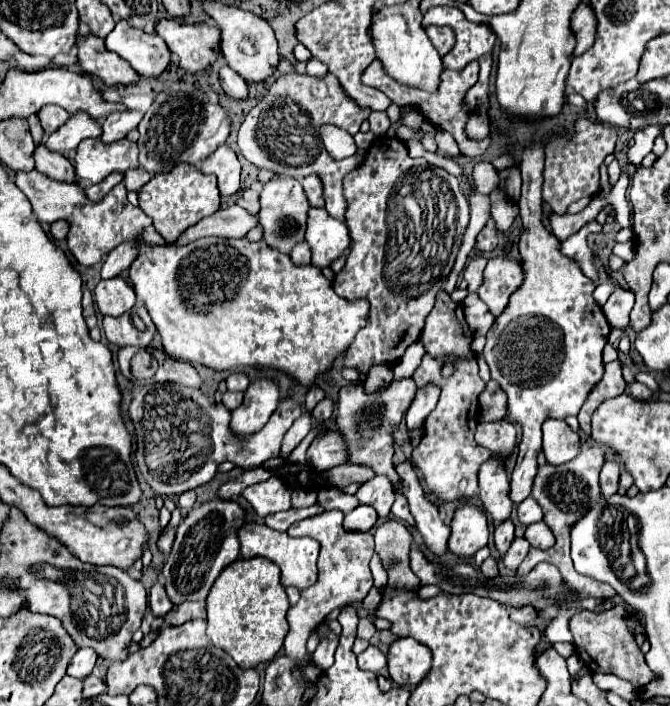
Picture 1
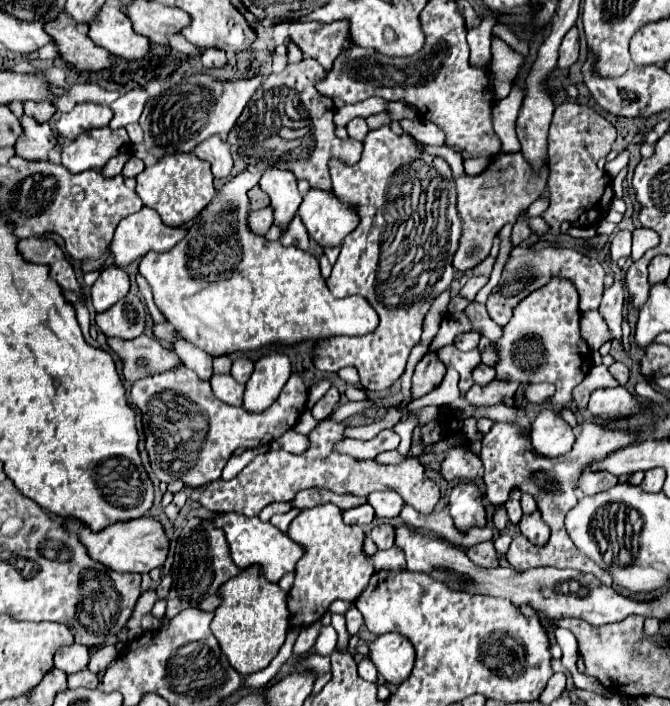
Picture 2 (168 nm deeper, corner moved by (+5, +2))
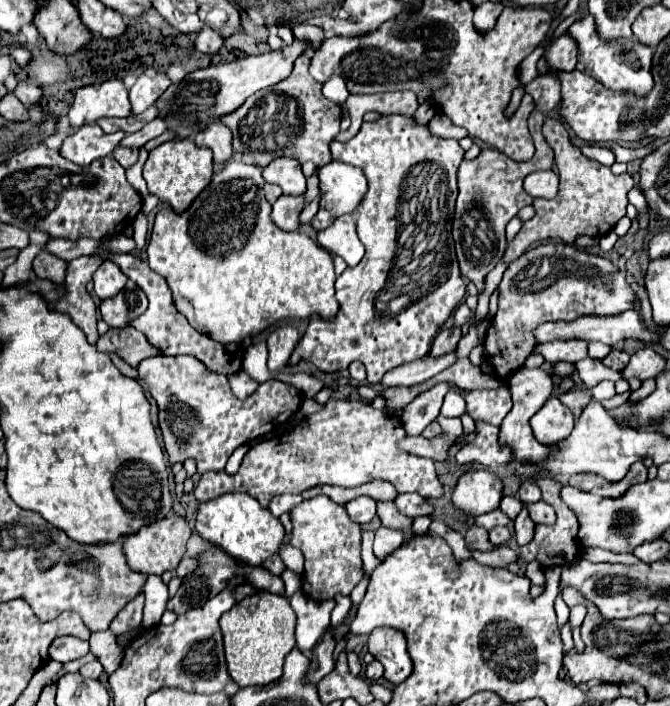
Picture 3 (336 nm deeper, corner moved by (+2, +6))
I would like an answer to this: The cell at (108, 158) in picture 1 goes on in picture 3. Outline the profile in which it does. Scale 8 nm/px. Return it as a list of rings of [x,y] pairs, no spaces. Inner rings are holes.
[[[87,124],[79,128],[73,136],[65,138],[61,146],[61,156],[77,166],[89,166],[97,158],[113,154],[117,144],[125,138],[125,132],[105,134],[97,124]]]

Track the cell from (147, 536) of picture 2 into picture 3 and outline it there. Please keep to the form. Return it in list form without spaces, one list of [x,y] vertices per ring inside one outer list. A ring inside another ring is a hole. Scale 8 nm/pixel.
[[[173,514],[163,520],[157,520],[155,524],[143,526],[135,534],[123,536],[121,546],[123,546],[123,554],[127,558],[129,568],[133,568],[135,572],[143,572],[143,574],[163,574],[165,570],[173,572],[177,568],[181,556],[185,554],[185,544],[191,534],[193,530],[187,526],[185,518]]]

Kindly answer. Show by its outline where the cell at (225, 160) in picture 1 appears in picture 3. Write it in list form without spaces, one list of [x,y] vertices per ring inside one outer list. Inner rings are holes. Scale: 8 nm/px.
[[[221,122],[211,124],[211,128],[207,128],[207,132],[199,132],[199,136],[195,138],[195,144],[209,148],[213,152],[215,164],[219,164],[219,166],[223,166],[233,154],[231,130]]]

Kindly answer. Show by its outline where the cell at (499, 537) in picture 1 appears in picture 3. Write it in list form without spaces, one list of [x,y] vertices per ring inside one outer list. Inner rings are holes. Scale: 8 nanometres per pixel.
[[[505,496],[503,500],[501,500],[501,512],[503,514],[507,514],[511,520],[515,520],[515,516],[519,514],[519,508],[521,508],[523,504],[521,504],[521,500],[517,500],[517,498],[513,498],[513,496]]]

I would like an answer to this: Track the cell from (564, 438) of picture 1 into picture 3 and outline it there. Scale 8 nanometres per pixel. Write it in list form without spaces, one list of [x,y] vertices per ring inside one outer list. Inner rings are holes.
[[[551,396],[531,418],[531,428],[541,444],[553,446],[569,438],[573,432],[573,414],[559,402],[557,396]]]

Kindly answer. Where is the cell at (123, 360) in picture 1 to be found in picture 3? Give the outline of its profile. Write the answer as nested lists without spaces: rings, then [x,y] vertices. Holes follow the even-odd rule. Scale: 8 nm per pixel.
[[[133,326],[109,328],[103,336],[99,336],[95,346],[97,346],[99,352],[115,352],[115,354],[119,354],[133,368],[137,368],[143,358],[161,354],[161,350],[151,346],[149,340],[143,336],[143,332],[135,330]]]

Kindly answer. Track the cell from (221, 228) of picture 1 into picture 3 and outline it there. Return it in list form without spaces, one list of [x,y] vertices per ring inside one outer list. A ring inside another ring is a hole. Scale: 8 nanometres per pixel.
[[[279,196],[271,210],[271,220],[285,232],[299,228],[299,214],[303,210],[303,196]]]

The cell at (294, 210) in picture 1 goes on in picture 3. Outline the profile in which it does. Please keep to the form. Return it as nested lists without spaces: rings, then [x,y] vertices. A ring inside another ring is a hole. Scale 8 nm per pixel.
[[[277,158],[267,168],[263,168],[263,178],[269,184],[277,184],[287,196],[305,194],[305,176],[301,164],[295,158]]]

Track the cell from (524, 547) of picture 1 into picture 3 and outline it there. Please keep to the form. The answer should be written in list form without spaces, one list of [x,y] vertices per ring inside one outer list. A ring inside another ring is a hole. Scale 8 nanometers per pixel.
[[[497,526],[497,528],[489,530],[489,540],[491,540],[495,546],[503,546],[503,544],[507,544],[507,542],[511,540],[511,532],[509,532],[509,528],[505,528],[505,526]]]

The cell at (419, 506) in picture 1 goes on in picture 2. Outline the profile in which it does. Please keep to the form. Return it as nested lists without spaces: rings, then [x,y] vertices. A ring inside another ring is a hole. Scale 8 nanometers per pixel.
[[[332,418],[320,422],[310,434],[310,446],[302,454],[290,454],[284,450],[270,450],[258,454],[236,478],[230,482],[218,478],[206,488],[192,492],[192,500],[200,502],[210,512],[238,512],[244,516],[258,516],[260,510],[272,502],[292,502],[300,490],[306,488],[326,488],[336,494],[368,496],[376,490],[396,490],[404,502],[414,506],[422,514],[430,514],[440,500],[440,488],[432,482],[420,462],[402,462],[398,466],[384,466],[376,460],[356,460],[352,456],[342,456],[334,450],[334,444],[344,440],[346,426]]]

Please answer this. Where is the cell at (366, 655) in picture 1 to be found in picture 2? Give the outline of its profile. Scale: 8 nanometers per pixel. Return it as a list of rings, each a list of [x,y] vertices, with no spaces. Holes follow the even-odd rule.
[[[368,656],[358,664],[358,674],[360,674],[360,678],[364,678],[368,682],[376,682],[378,670],[376,670],[376,666],[372,664],[372,660]]]

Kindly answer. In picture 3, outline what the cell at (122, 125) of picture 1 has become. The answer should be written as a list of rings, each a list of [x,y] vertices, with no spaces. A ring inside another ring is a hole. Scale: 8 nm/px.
[[[145,74],[139,76],[137,82],[129,90],[131,114],[141,114],[149,106],[153,106],[153,102],[167,90],[169,84],[171,84],[171,80],[167,78],[167,74],[157,74],[155,78],[149,78]]]

